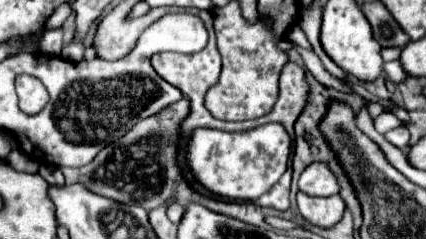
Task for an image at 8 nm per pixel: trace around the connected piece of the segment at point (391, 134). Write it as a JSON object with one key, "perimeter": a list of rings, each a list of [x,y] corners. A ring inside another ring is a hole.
{"perimeter":[[[403,126],[403,128],[395,128],[395,130],[389,130],[387,134],[385,134],[385,138],[393,144],[393,146],[397,146],[397,148],[405,148],[407,144],[409,144],[409,130]]]}

